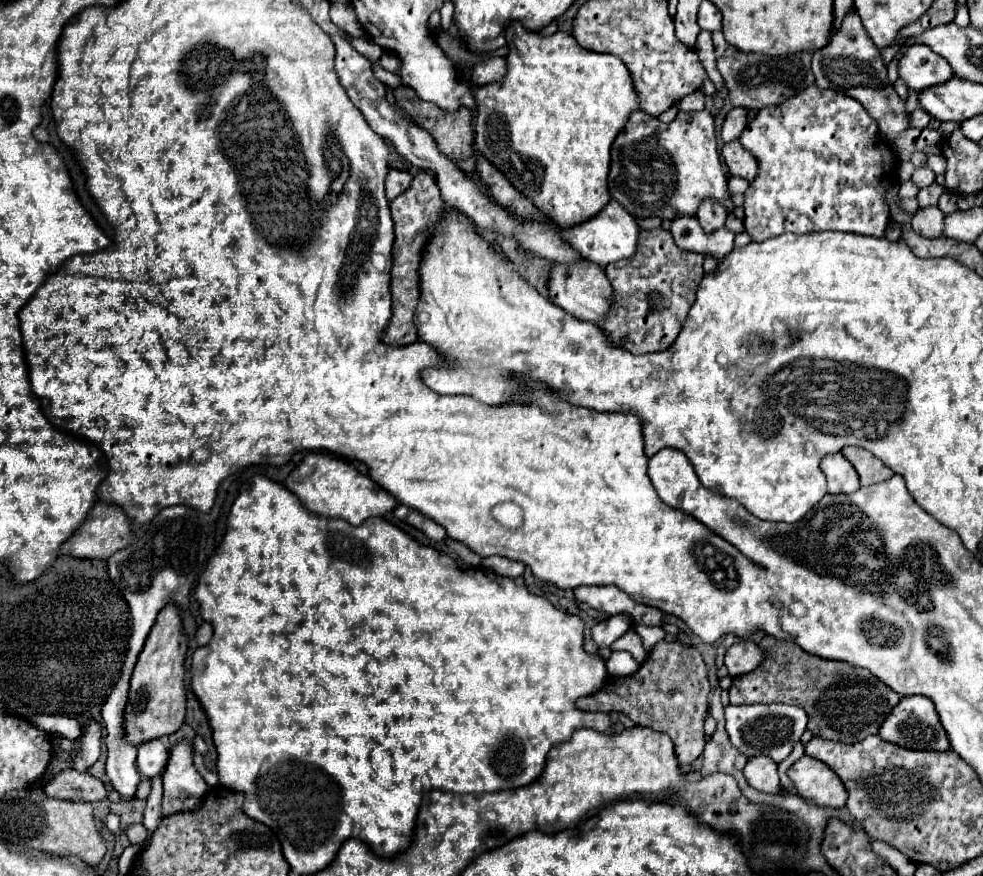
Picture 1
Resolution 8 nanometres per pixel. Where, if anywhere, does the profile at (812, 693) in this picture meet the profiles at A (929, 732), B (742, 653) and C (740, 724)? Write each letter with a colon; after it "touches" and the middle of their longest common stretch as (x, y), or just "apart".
A: touches (887, 715)
B: touches (757, 665)
C: touches (777, 702)

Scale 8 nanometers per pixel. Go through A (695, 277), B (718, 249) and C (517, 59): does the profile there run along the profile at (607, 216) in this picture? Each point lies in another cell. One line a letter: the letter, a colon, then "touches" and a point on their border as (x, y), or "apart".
A: touches (631, 255)
B: apart
C: touches (582, 221)

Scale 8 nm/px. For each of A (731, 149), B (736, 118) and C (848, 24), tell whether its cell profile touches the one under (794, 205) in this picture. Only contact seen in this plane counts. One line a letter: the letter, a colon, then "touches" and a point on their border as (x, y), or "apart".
A: touches (752, 155)
B: touches (743, 129)
C: touches (860, 103)

